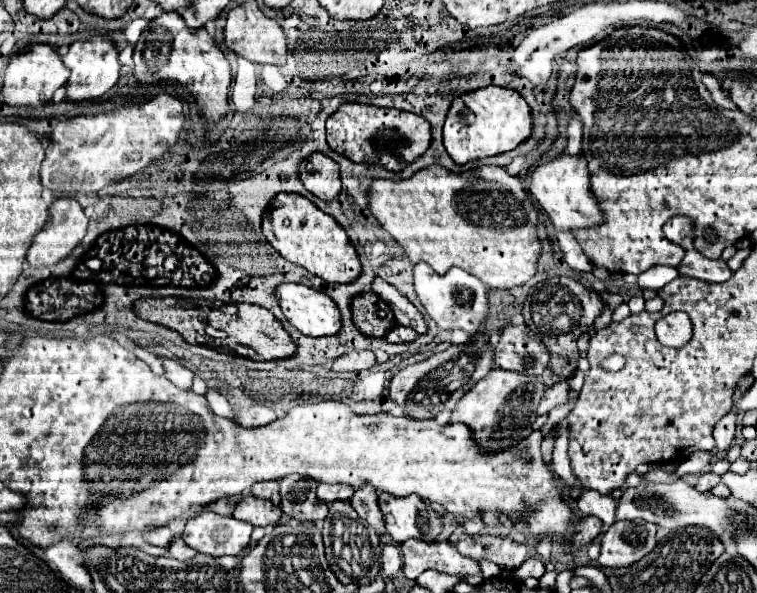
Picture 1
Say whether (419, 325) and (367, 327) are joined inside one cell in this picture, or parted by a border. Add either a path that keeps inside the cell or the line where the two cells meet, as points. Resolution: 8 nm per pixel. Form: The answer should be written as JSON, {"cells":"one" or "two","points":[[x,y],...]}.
{"cells":"two","points":[[369,289],[388,304],[390,310],[394,313],[397,323]]}

